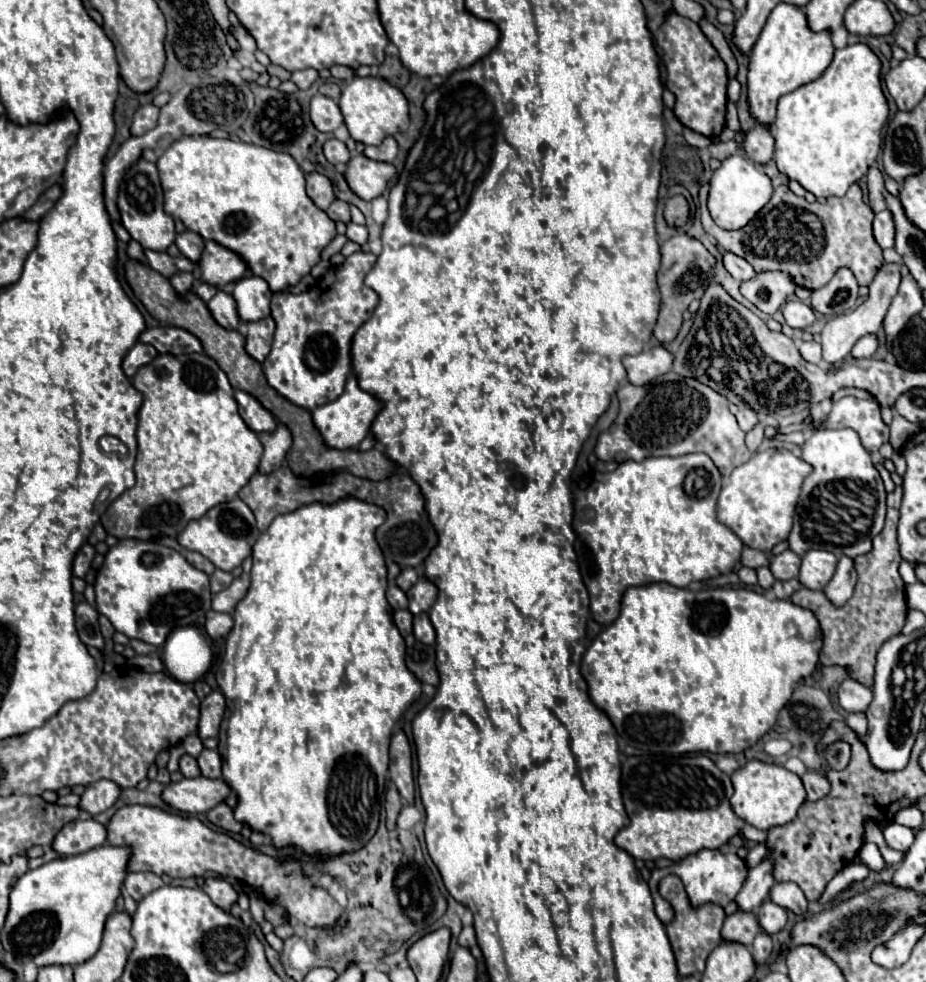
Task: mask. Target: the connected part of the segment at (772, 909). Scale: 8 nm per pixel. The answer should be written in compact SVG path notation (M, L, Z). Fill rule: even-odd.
M765 901L757 909L757 921L759 921L763 933L775 935L775 933L779 933L787 925L787 911L783 907L775 905L773 901Z

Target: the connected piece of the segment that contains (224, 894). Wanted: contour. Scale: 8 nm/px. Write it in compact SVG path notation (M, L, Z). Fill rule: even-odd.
M209 877L205 879L205 885L203 885L203 891L211 897L211 901L221 907L221 909L227 909L231 907L231 903L237 901L237 891L233 889L233 885L221 877Z

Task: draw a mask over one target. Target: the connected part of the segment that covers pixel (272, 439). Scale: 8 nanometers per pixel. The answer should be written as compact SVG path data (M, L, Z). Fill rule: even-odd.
M277 425L275 433L259 433L259 439L263 443L263 457L259 463L259 473L267 475L281 467L287 449L291 447L291 433L285 425Z

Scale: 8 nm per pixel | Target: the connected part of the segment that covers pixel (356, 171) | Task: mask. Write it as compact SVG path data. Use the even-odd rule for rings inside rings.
M355 155L349 161L345 179L349 187L363 199L371 201L387 191L389 181L395 177L395 167L391 163L371 161L365 155Z

